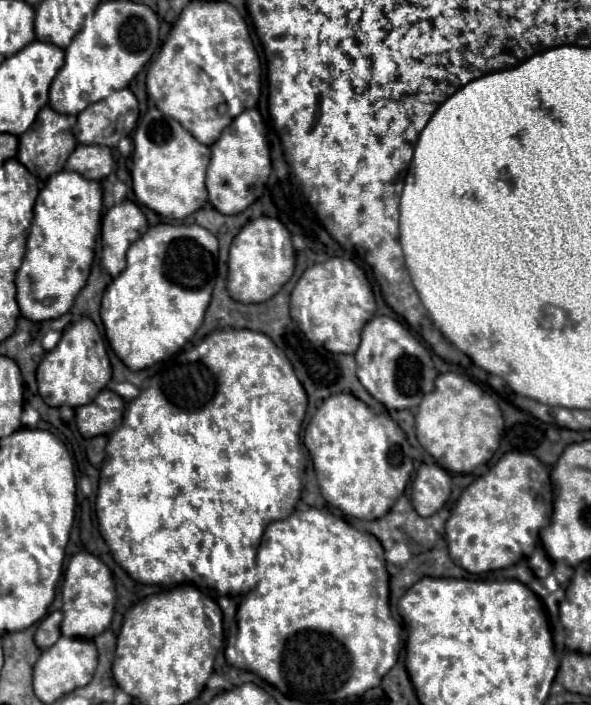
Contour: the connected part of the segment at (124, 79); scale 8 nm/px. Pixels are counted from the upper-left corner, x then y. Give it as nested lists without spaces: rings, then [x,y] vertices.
[[[101,3],[87,25],[65,49],[65,63],[49,87],[49,105],[57,113],[79,115],[87,105],[107,97],[107,91],[125,89],[147,65],[159,45],[159,19],[141,3]]]

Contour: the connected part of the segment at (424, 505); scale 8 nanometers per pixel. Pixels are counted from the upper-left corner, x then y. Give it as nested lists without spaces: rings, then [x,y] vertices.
[[[421,465],[413,479],[413,509],[421,517],[435,515],[451,495],[451,475],[439,465]]]

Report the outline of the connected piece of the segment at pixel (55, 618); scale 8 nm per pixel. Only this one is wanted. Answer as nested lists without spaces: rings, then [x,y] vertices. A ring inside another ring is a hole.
[[[53,611],[49,613],[37,627],[35,631],[35,645],[39,649],[47,649],[51,647],[59,637],[61,637],[61,631],[59,631],[59,625],[61,625],[61,619],[63,619],[63,613],[61,611]]]

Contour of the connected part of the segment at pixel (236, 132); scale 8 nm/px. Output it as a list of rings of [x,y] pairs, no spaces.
[[[255,109],[243,111],[223,129],[219,141],[211,145],[211,163],[207,167],[208,201],[223,215],[237,215],[261,197],[271,173],[271,157],[263,119]]]

